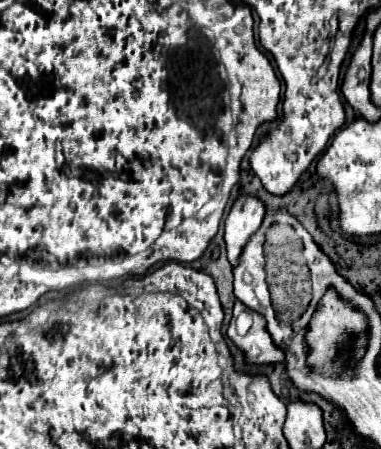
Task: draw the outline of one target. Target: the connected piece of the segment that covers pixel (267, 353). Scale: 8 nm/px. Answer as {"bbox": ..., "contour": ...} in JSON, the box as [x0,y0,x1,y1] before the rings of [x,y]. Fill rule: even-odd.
{"bbox":[229,312,283,364],"contour":[[[257,312],[253,314],[253,326],[245,336],[239,336],[233,328],[229,330],[229,338],[245,352],[245,360],[251,364],[273,364],[283,362],[283,348],[275,346],[271,342],[271,336],[267,334],[267,322],[263,322],[263,316]]]}

